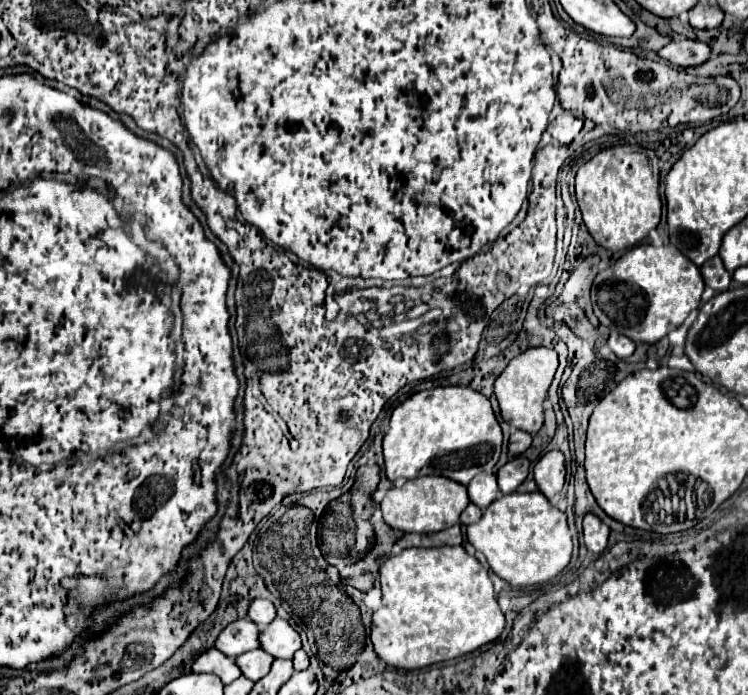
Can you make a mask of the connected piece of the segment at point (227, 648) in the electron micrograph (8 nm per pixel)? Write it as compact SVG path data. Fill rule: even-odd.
M236 619L222 629L222 633L216 637L214 647L220 649L226 657L236 659L242 653L260 647L258 627L250 619Z

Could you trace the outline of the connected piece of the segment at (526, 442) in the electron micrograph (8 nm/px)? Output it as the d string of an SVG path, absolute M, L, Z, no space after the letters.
M514 431L514 433L510 435L508 453L510 453L512 457L518 457L518 455L522 455L522 453L530 447L530 443L532 443L532 435L530 435L530 433L526 433L526 431Z

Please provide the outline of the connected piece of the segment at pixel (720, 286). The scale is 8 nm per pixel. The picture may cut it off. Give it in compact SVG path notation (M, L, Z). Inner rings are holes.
M712 257L710 261L706 261L706 265L700 267L700 273L704 277L704 283L718 293L726 291L730 285L730 279L732 279L730 273L724 269L720 257Z

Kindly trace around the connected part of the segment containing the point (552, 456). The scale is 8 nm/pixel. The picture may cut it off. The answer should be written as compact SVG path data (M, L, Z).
M554 449L548 451L536 465L534 465L534 481L538 489L552 499L556 493L560 493L564 479L566 479L566 467L564 467L564 455L562 451Z

